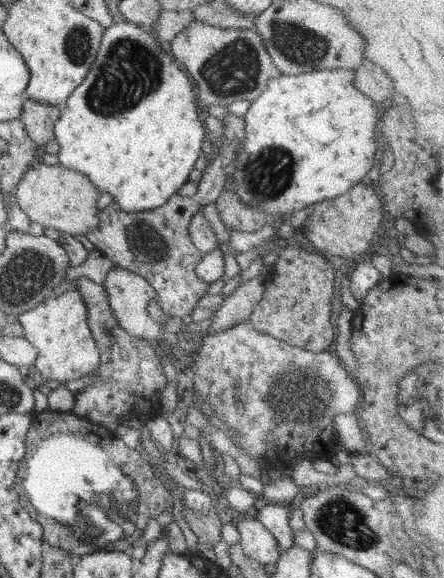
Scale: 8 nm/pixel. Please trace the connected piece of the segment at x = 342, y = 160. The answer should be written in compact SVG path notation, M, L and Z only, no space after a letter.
M326 69L300 75L280 74L268 80L266 90L251 102L243 116L244 138L237 159L229 168L235 178L237 194L244 203L277 214L279 218L308 204L341 196L369 175L378 150L379 108L353 86L353 78L353 69Z

